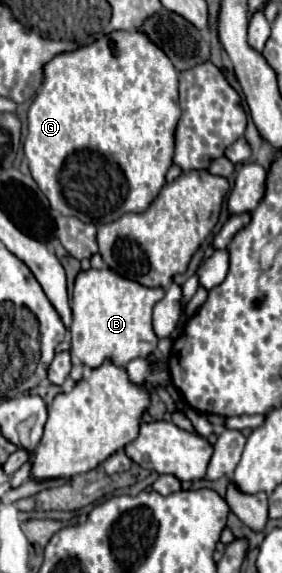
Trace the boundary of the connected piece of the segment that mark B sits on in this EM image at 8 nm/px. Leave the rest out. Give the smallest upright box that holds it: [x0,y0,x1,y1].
[71,267,163,367]

